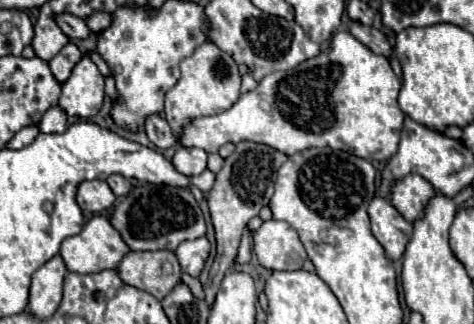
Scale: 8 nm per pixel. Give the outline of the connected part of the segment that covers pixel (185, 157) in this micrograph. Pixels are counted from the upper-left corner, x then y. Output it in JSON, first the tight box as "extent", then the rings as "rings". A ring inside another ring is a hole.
{"extent":[173,148,207,176],"rings":[[[179,148],[173,156],[173,166],[185,176],[197,176],[207,168],[207,152],[197,148]]]}

